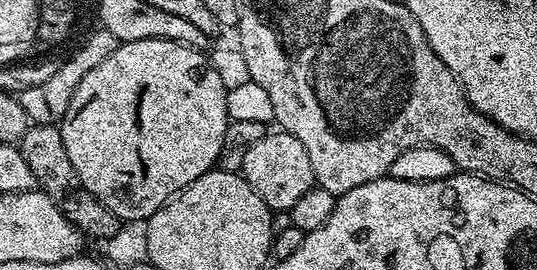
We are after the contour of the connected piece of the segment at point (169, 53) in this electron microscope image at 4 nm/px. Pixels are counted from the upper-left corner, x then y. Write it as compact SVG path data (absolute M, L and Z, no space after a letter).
M139 39L118 44L117 50L110 55L95 71L91 71L79 87L75 87L75 95L71 95L71 107L67 107L67 115L60 123L60 131L63 135L63 147L67 147L67 159L71 159L71 167L75 167L77 180L99 203L103 203L122 222L144 222L155 211L159 211L172 197L176 197L181 190L191 184L199 175L208 173L217 165L217 156L223 147L223 131L229 126L227 115L227 91L223 87L223 79L215 72L215 67L208 56L200 49L193 49L190 45L181 45L178 41L167 39Z

